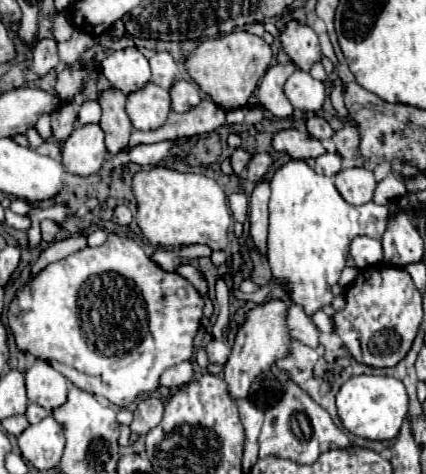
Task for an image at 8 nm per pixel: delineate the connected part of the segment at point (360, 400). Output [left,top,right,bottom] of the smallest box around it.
[336,375,408,441]

